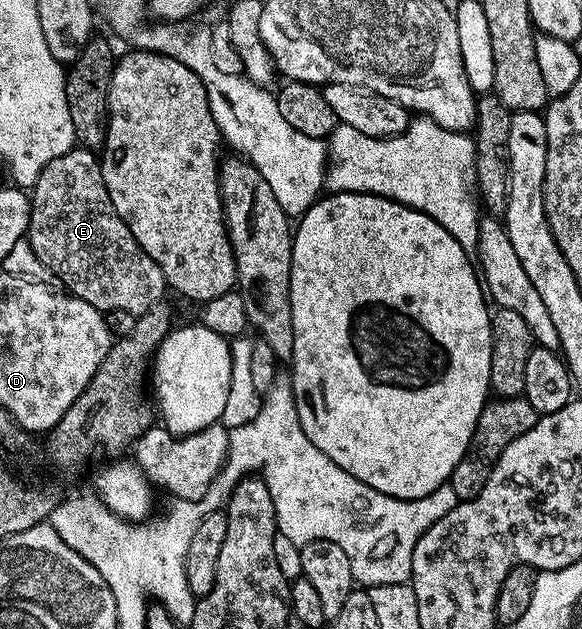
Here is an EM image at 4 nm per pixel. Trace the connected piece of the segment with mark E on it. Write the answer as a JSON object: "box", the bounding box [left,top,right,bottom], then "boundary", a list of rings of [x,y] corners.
{"box":[25,146,168,318],"boundary":[[[75,146],[60,154],[60,158],[52,158],[52,162],[44,166],[29,197],[31,220],[28,222],[25,239],[30,241],[32,254],[40,258],[51,277],[55,281],[58,279],[57,283],[69,295],[96,306],[103,314],[131,312],[134,318],[141,316],[165,297],[162,295],[168,292],[168,285],[164,274],[160,266],[156,266],[156,262],[144,254],[136,238],[132,238],[132,230],[128,230],[120,214],[116,214],[112,198],[108,198],[108,190],[104,186],[99,157],[91,149]]]}

